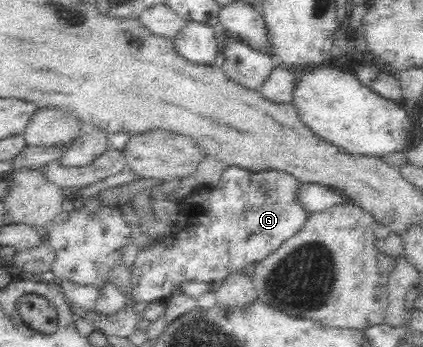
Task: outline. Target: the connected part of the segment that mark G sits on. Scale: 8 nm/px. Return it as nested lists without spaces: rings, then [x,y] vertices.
[[[230,165],[220,173],[216,186],[197,188],[181,200],[176,200],[176,220],[172,218],[168,222],[168,240],[160,242],[145,233],[146,242],[138,248],[131,268],[130,303],[166,303],[174,295],[183,294],[184,286],[190,282],[206,282],[208,285],[214,282],[219,285],[231,275],[240,274],[247,266],[261,264],[304,228],[311,212],[300,199],[303,183],[284,169],[247,169]]]

